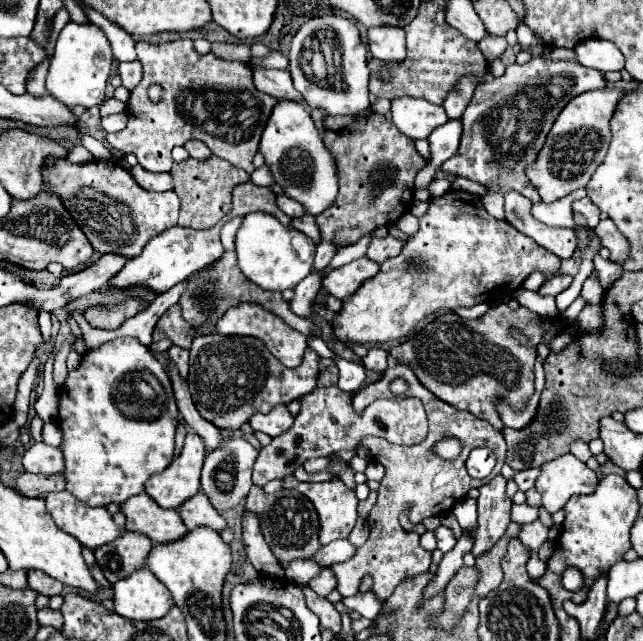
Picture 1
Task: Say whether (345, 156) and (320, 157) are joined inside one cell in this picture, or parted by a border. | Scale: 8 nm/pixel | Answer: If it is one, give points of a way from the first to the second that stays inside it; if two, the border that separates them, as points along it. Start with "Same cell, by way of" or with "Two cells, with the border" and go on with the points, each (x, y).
Two cells, with the border (316, 218), (318, 214), (325, 212), (334, 204), (339, 192), (339, 174), (336, 159), (330, 150), (326, 148), (322, 133)

